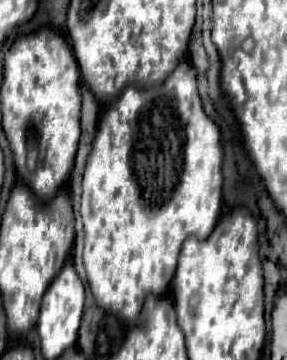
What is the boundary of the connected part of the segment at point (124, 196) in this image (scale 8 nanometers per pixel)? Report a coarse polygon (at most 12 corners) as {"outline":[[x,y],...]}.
{"outline":[[181,60],[105,108],[83,262],[135,324],[221,210],[221,128]]}

